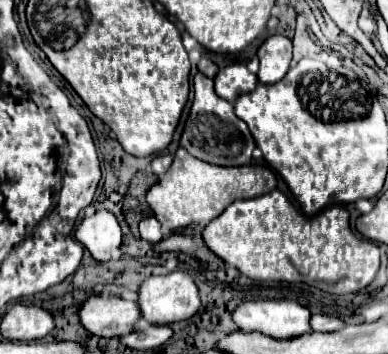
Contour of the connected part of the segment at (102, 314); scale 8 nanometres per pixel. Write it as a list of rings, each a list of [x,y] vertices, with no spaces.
[[[91,295],[79,305],[77,315],[79,315],[81,325],[91,335],[97,335],[97,337],[119,337],[119,335],[129,333],[129,325],[137,323],[139,309],[137,309],[135,301],[125,301],[125,299],[115,297],[115,295]]]

